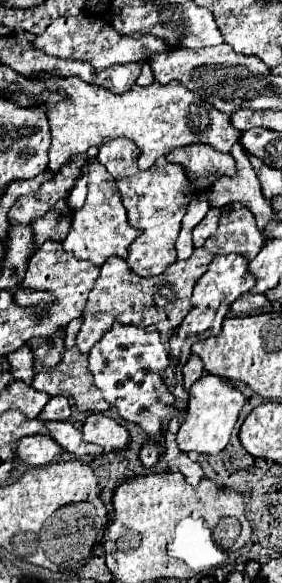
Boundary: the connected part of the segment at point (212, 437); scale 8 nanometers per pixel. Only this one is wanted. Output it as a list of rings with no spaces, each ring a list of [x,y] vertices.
[[[214,374],[202,376],[192,388],[190,388],[190,402],[184,416],[184,422],[180,424],[180,430],[176,434],[178,448],[182,452],[198,452],[198,454],[220,454],[226,444],[230,442],[230,434],[234,430],[234,424],[240,416],[240,410],[244,406],[246,398],[240,390],[230,386],[224,378],[218,378]]]

